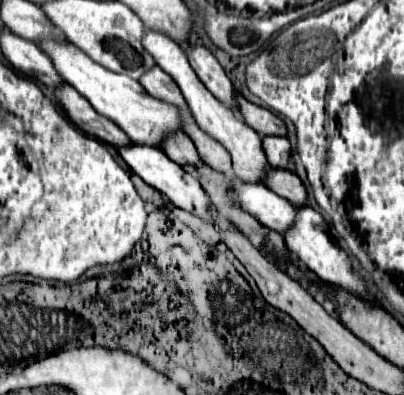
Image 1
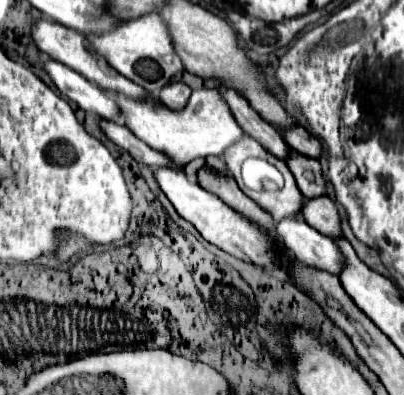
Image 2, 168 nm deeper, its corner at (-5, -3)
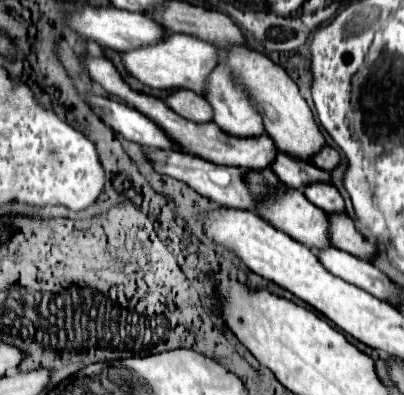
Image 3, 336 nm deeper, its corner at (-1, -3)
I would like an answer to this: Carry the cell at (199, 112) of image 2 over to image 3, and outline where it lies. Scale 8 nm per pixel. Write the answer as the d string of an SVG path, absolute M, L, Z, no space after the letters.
M225 66L209 74L203 98L213 108L213 122L221 132L235 138L253 138L265 132L259 112L247 102L247 96L237 88L235 78Z

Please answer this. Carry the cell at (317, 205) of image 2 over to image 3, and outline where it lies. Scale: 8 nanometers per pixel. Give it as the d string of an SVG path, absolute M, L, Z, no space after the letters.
M343 212L327 214L327 220L329 220L329 240L335 248L345 250L357 258L365 258L365 260L373 258L373 252L377 248L355 230L355 224L347 214Z

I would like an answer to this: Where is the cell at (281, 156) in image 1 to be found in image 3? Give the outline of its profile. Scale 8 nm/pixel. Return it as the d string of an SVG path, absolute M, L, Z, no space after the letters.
M311 182L311 184L307 184L303 188L303 194L315 206L319 206L325 212L343 212L345 210L345 204L343 204L341 194L331 184L315 184L315 182Z

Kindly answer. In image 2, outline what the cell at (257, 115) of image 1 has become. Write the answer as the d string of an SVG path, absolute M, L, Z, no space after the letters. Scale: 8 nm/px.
M291 128L287 132L281 132L283 140L299 154L307 156L307 158L321 158L321 142L319 138L311 136L305 128Z

